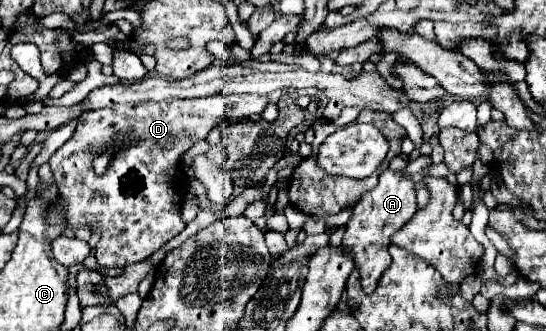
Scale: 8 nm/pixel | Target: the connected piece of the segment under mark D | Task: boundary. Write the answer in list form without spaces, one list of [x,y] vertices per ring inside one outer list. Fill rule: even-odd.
[[[216,94],[208,98],[192,98],[192,100],[162,100],[162,102],[138,102],[138,104],[120,104],[112,108],[100,108],[100,110],[88,110],[80,116],[78,128],[74,136],[50,158],[52,174],[58,184],[60,196],[66,204],[66,216],[68,224],[82,226],[92,224],[92,228],[102,228],[102,238],[98,242],[96,262],[98,266],[110,268],[146,260],[152,252],[162,248],[168,240],[178,236],[186,224],[180,216],[180,204],[182,204],[182,190],[184,176],[180,176],[180,156],[198,140],[206,138],[208,132],[220,124],[224,118],[250,118],[254,114],[262,114],[262,110],[268,104],[268,96],[260,94]],[[118,132],[128,132],[132,140],[138,140],[136,144],[130,144],[128,150],[120,150],[120,154],[114,154],[112,166],[108,166],[104,176],[96,176],[92,170],[92,160],[112,146],[112,138]]]

